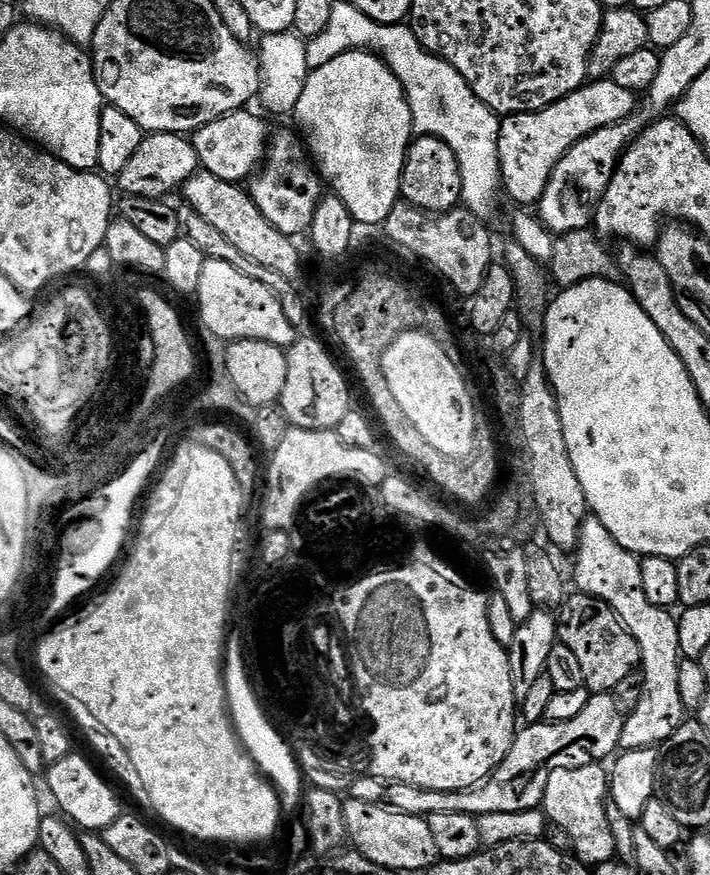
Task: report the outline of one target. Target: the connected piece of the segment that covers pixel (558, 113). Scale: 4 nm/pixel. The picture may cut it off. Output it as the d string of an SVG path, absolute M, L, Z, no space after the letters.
M610 78L592 80L566 98L543 108L541 112L516 112L500 121L498 154L502 188L520 206L539 205L546 184L554 174L554 166L582 138L611 124L622 122L638 108L637 93L622 90Z

